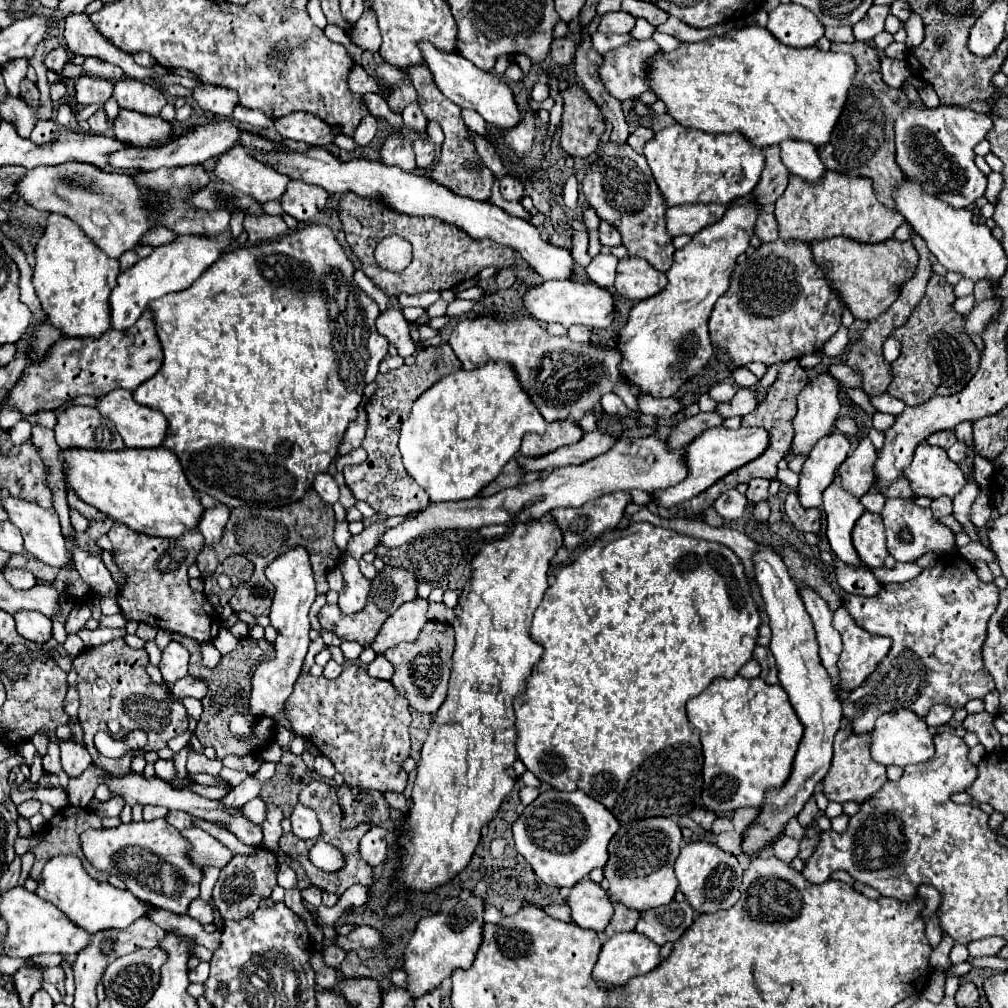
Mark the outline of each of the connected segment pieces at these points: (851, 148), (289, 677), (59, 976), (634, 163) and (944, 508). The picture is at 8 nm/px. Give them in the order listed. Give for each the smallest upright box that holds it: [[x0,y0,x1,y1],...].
[[817,42,909,208],[229,548,315,740],[43,968,65,992],[583,142,673,272],[931,496,953,518]]

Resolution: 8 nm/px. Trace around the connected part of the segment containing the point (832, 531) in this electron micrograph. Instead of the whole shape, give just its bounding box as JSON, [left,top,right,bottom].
[823,474,865,566]

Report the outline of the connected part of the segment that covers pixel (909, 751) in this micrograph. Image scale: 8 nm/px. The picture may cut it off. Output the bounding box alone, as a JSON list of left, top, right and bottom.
[871,710,933,766]

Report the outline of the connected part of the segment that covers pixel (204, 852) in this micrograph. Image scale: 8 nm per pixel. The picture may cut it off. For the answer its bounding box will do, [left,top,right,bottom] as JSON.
[181,828,233,868]

